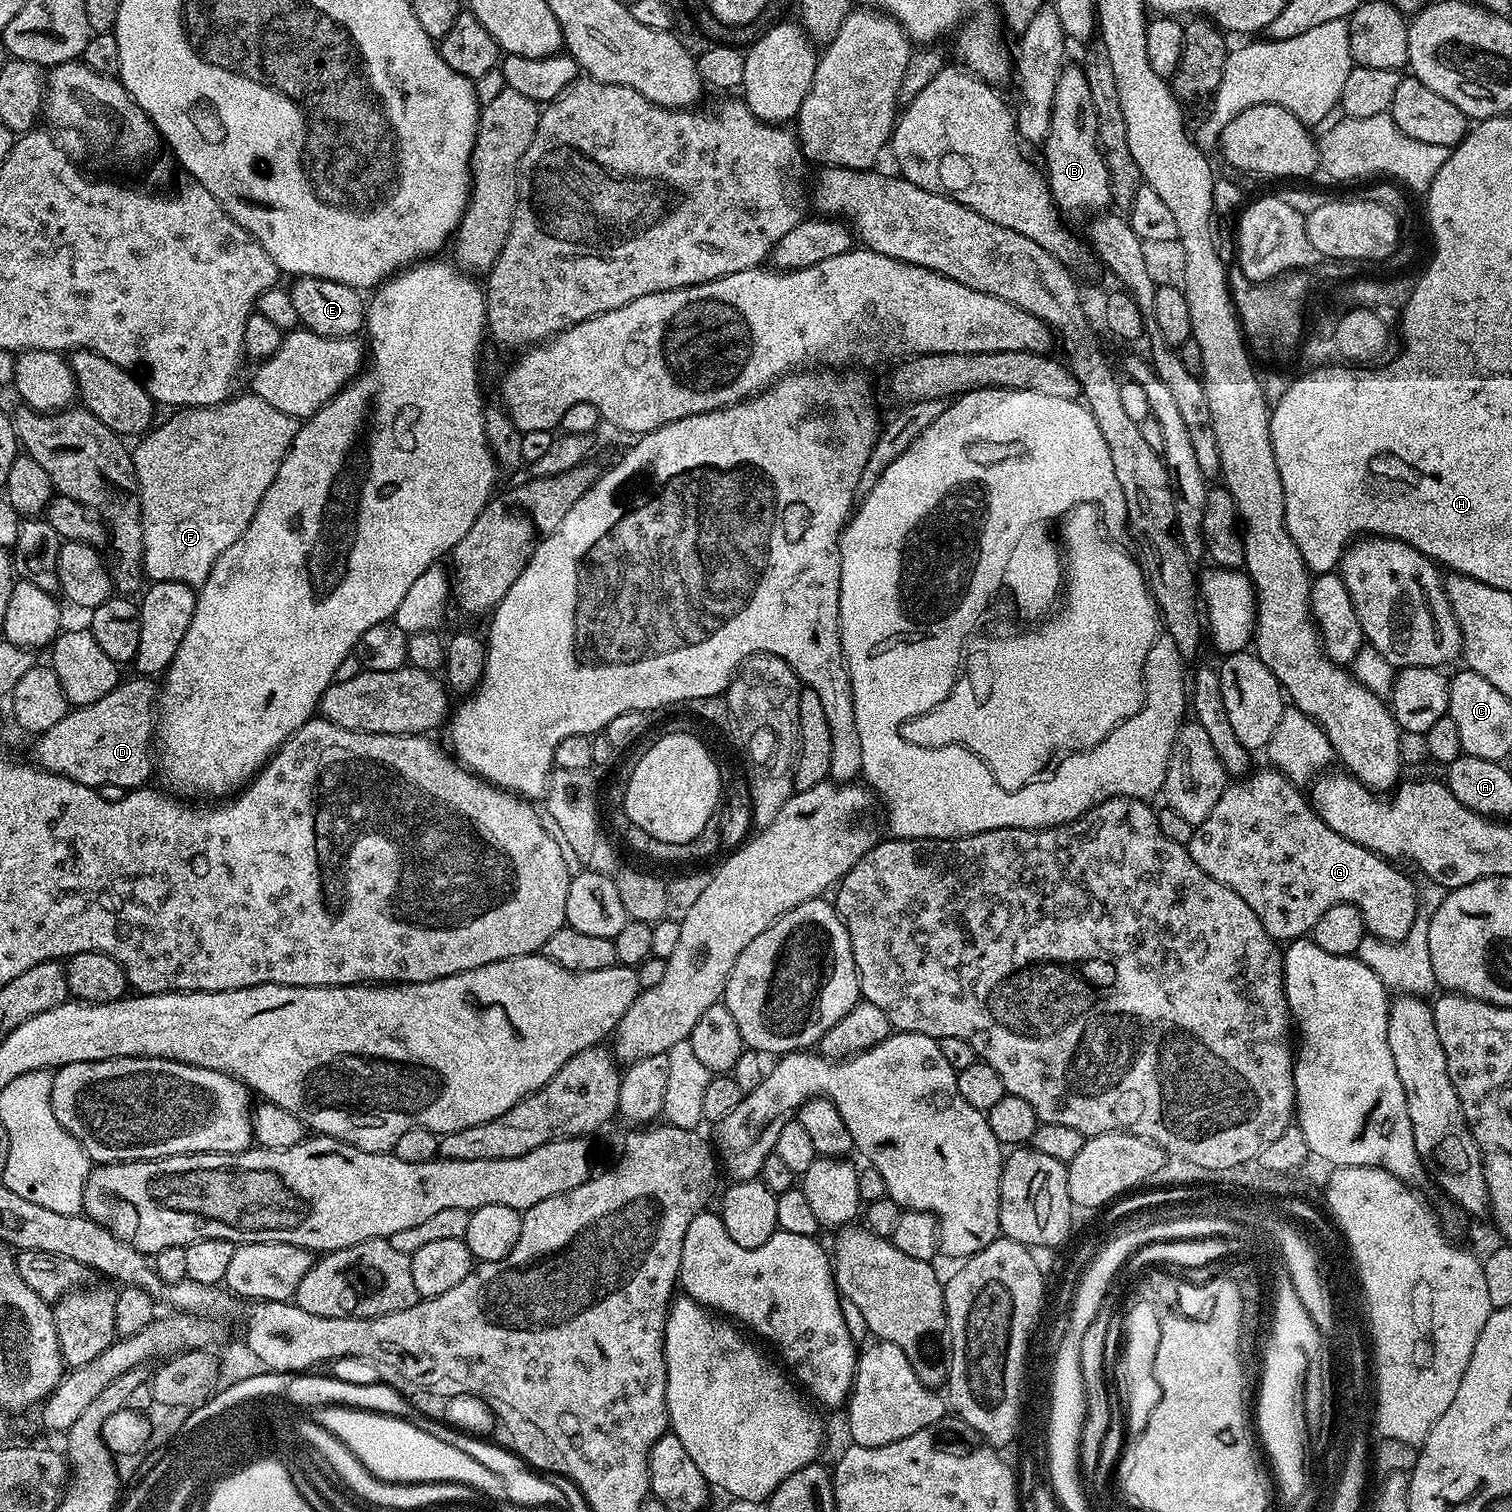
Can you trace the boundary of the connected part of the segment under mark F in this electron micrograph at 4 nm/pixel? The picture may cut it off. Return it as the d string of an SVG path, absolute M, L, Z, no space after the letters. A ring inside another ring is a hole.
M247 395L229 398L213 408L177 411L165 424L157 423L134 448L132 461L140 483L144 535L142 568L149 581L204 584L218 557L242 538L246 526L250 526L250 518L254 518L254 510L262 502L262 494L270 490L270 482L274 482L278 466L282 466L294 442L298 421L294 416L282 414L282 410L274 410L261 396Z

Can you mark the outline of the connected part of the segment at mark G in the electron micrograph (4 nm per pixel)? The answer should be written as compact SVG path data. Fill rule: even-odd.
M1264 766L1261 772L1255 772L1253 771L1245 777L1229 783L1225 787L1222 798L1218 798L1218 802L1214 802L1214 810L1210 810L1210 814L1201 824L1193 827L1192 837L1188 845L1186 845L1190 858L1194 858L1194 862L1200 869L1206 874L1210 874L1210 878L1214 878L1218 882L1225 884L1230 890L1234 890L1234 894L1238 894L1238 898L1242 898L1242 902L1246 902L1246 906L1250 906L1250 910L1254 910L1254 914L1258 914L1266 934L1270 934L1272 939L1277 942L1291 942L1307 937L1311 933L1312 927L1318 922L1318 918L1322 918L1322 914L1326 914L1326 910L1330 910L1330 906L1338 906L1339 904L1354 904L1362 914L1365 929L1376 938L1387 942L1399 942L1404 939L1417 914L1418 888L1416 884L1415 886L1412 885L1411 878L1406 873L1399 872L1392 865L1395 863L1389 862L1385 857L1372 852L1369 848L1358 846L1354 842L1342 838L1342 834L1330 830L1330 826L1326 826L1326 822L1322 822L1322 818L1316 815L1309 797L1305 793L1303 796L1300 793L1303 791L1292 781L1286 779L1281 772L1277 772L1271 766Z

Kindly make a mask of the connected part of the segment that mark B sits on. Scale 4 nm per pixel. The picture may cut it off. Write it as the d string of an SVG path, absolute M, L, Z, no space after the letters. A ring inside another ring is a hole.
M1065 63L1056 78L1052 121L1048 137L1042 142L1043 148L1044 164L1048 167L1048 188L1061 213L1080 212L1083 208L1104 210L1112 204L1110 178L1098 142L1097 111L1094 110L1086 74L1079 63Z

